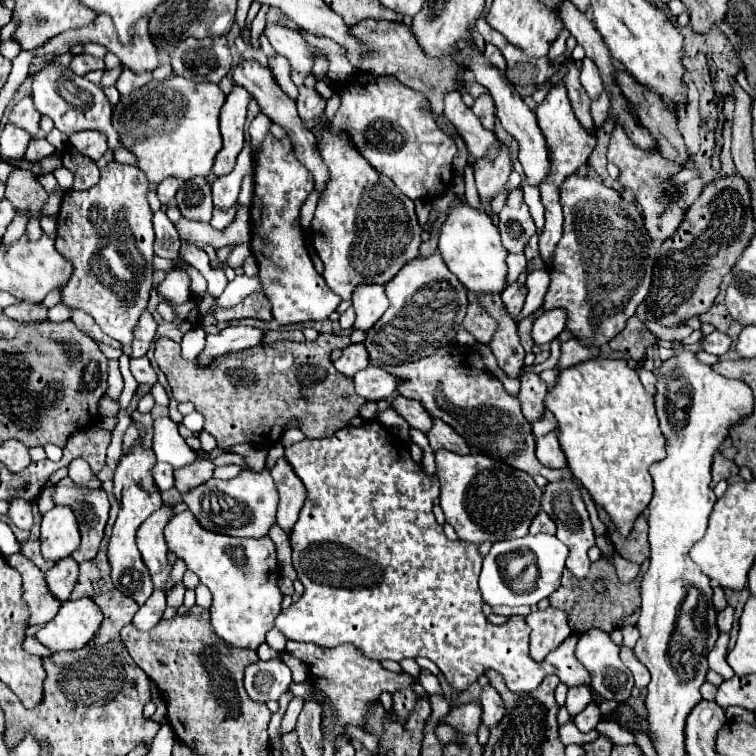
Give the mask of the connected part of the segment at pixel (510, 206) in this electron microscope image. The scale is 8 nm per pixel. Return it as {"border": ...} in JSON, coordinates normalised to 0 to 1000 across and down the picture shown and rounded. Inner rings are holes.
{"border":[[[675,251],[672,262],[669,262],[669,272],[664,275],[664,280],[659,283],[661,296],[661,312],[664,312],[664,323],[672,333],[693,333],[698,317],[709,310],[709,299],[706,291],[701,286],[698,270],[690,262],[690,251]]]}

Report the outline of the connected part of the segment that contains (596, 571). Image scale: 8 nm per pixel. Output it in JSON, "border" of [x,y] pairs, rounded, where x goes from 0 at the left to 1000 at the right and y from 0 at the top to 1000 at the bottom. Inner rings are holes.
{"border":[[[796,738],[788,746],[783,746],[783,759],[780,759],[775,772],[770,772],[751,754],[746,754],[741,778],[725,794],[728,794],[728,802],[743,804],[746,810],[751,810],[751,823],[754,823],[757,833],[770,836],[786,825],[786,828],[794,828],[794,833],[799,833],[799,836],[810,836],[812,831],[820,831],[825,825],[841,825],[841,817],[847,812],[847,770],[849,770],[849,762],[852,759],[844,759],[844,765],[839,765],[833,772],[825,772],[817,767],[815,751]],[[783,765],[799,765],[802,767],[802,783],[799,786],[791,786],[783,778]]]}

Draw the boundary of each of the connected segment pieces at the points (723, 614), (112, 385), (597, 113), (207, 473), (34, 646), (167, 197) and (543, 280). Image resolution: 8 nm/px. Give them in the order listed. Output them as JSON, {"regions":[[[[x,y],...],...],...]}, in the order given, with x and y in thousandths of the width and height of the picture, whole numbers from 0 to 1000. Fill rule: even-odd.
{"regions":[[[[960,802],[958,807],[952,807],[952,812],[950,812],[950,831],[952,831],[952,836],[966,836],[968,820],[971,820],[968,802]]],[[[143,476],[143,519],[140,521],[153,529],[161,513],[164,513],[164,508],[161,508],[161,495],[159,495],[159,487],[156,487],[156,476]]],[[[799,119],[788,132],[783,132],[780,146],[783,146],[783,156],[786,156],[788,169],[794,169],[799,164],[799,159],[804,156],[804,151],[807,151],[807,127],[810,124]]],[[[259,608],[254,616],[243,616],[238,622],[230,622],[233,646],[243,651],[257,643],[265,643],[280,632],[280,624],[283,624],[283,614],[278,608]]],[[[45,841],[33,844],[30,858],[52,869],[66,869],[69,866],[66,860],[63,860],[63,857],[50,849],[50,847]]],[[[217,235],[217,241],[209,243],[206,257],[209,257],[209,262],[212,262],[212,267],[214,267],[217,272],[230,265],[230,257],[233,257],[235,246],[238,246],[238,238],[233,238],[233,235]]],[[[722,356],[708,357],[697,364],[694,378],[698,381],[698,392],[696,392],[688,421],[704,415],[706,410],[712,410],[718,403],[726,374],[728,365]]]]}

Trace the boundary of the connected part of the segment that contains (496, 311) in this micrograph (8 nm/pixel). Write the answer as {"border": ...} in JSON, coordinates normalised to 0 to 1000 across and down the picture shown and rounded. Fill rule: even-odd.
{"border":[[[622,389],[622,394],[632,397],[651,421],[659,426],[656,444],[651,444],[651,452],[646,455],[651,468],[659,476],[659,484],[672,495],[672,497],[685,497],[688,487],[693,484],[693,460],[688,458],[685,450],[685,431],[672,415],[661,389],[651,389],[651,394],[640,394],[640,389]]]}

